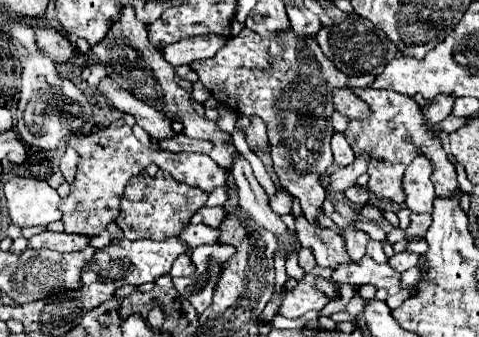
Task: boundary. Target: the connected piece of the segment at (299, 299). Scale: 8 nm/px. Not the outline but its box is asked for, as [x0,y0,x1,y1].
[279,267,341,319]

